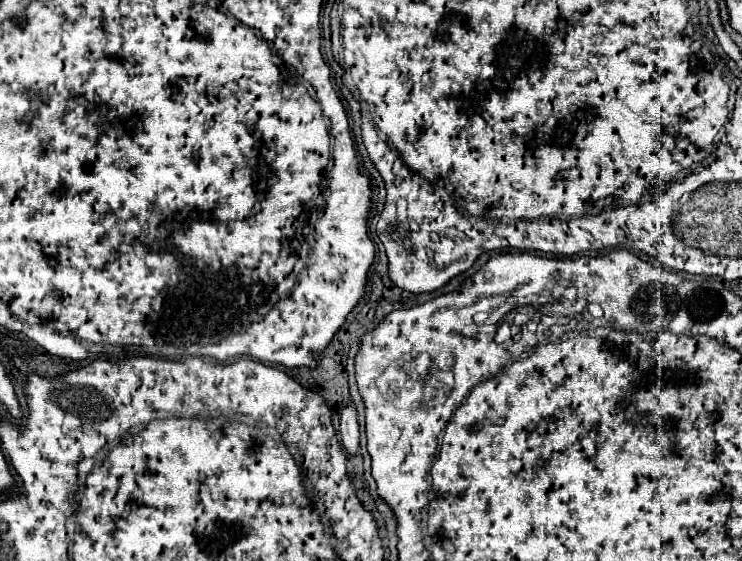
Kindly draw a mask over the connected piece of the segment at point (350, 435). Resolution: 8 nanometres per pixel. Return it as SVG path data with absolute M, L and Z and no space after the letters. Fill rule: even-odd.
M344 406L340 412L340 438L348 456L356 456L360 450L360 434L356 422L356 410L352 406Z

